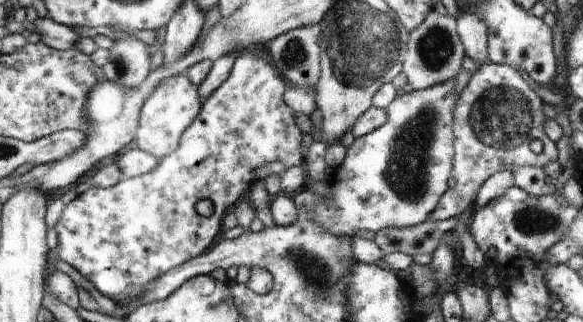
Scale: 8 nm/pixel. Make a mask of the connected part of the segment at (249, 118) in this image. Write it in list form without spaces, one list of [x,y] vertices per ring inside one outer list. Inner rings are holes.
[[[249,47],[238,55],[235,55],[235,61],[230,69],[229,77],[204,101],[197,117],[191,122],[191,125],[182,133],[177,149],[164,157],[158,162],[155,169],[149,173],[140,175],[139,177],[123,178],[119,183],[116,183],[110,188],[96,188],[91,187],[89,190],[80,194],[76,199],[64,205],[59,221],[55,224],[57,230],[57,246],[53,250],[55,255],[61,261],[72,265],[83,277],[87,277],[91,283],[99,290],[99,293],[113,299],[117,306],[129,306],[134,298],[141,298],[145,290],[149,290],[156,279],[165,275],[170,269],[178,268],[182,263],[185,263],[191,258],[200,256],[207,248],[211,247],[223,232],[222,219],[226,212],[231,210],[237,201],[244,196],[243,193],[247,191],[257,180],[254,172],[271,162],[280,161],[285,165],[286,169],[291,166],[298,166],[304,164],[303,156],[300,153],[300,146],[302,144],[301,136],[303,133],[299,130],[297,123],[295,123],[294,111],[285,103],[284,93],[287,89],[287,81],[275,69],[269,61],[266,47]],[[201,199],[209,199],[213,205],[213,213],[209,217],[201,216],[195,210],[195,204]]]

